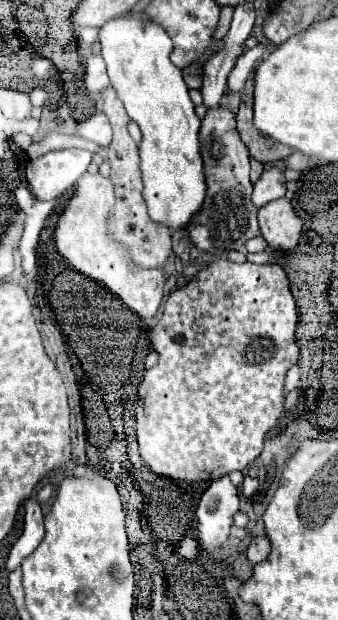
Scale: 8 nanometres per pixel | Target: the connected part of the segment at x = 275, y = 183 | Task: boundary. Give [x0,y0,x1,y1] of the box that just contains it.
[252,167,286,207]

